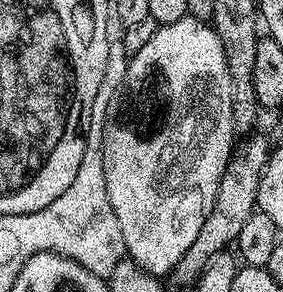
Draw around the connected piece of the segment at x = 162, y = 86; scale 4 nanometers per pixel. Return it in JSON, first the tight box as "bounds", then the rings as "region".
{"bounds":[102,16,238,276],"region":[[[187,16],[168,25],[159,25],[154,36],[150,37],[140,51],[131,55],[130,61],[132,63],[128,66],[128,94],[132,98],[145,98],[148,102],[136,102],[133,106],[126,107],[120,123],[109,128],[108,135],[104,138],[104,150],[102,149],[105,184],[114,212],[118,216],[118,224],[123,230],[127,257],[154,275],[168,276],[176,269],[178,260],[182,260],[186,256],[190,244],[194,244],[194,240],[198,240],[198,234],[202,232],[216,203],[216,197],[220,191],[220,181],[224,179],[224,173],[228,171],[228,163],[234,157],[232,141],[236,138],[236,130],[238,131],[238,114],[234,109],[234,90],[232,94],[234,81],[231,68],[228,66],[227,49],[215,27],[203,18]]]}

